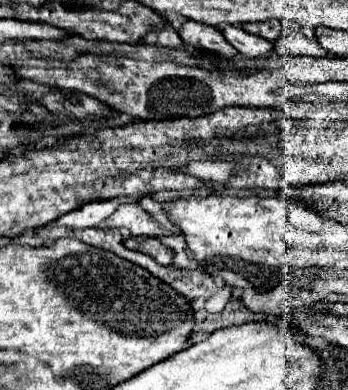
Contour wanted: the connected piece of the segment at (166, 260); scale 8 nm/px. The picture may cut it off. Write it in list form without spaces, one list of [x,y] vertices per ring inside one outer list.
[[[131,236],[127,240],[123,240],[123,244],[131,250],[139,250],[145,252],[149,256],[153,256],[161,266],[169,266],[173,262],[173,252],[159,240],[153,236]]]

